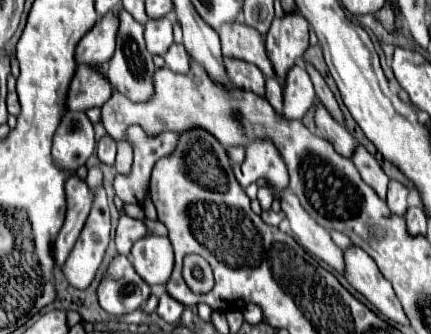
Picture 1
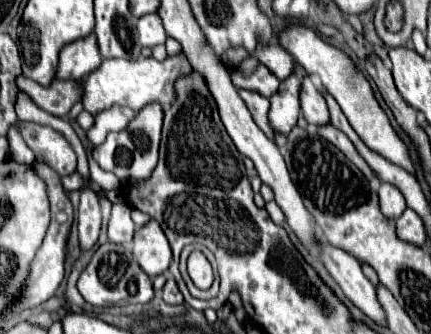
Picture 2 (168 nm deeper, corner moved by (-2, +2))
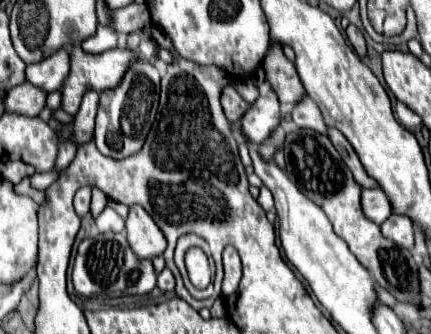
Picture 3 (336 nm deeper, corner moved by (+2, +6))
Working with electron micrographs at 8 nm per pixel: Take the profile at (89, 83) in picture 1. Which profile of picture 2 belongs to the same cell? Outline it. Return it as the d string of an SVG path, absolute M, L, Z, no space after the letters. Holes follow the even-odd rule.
M17 76L19 90L27 92L31 100L53 116L67 116L75 102L83 96L83 86L79 80L55 80L51 86L41 86L25 76Z

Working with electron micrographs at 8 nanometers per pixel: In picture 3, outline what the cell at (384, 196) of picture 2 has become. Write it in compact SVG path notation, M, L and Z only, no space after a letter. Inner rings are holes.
M381 188L363 190L361 192L361 208L363 208L363 214L375 224L383 224L391 216L389 200Z

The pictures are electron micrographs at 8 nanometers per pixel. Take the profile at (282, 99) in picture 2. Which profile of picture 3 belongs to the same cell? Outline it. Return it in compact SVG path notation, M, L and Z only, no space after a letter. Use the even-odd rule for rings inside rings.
M265 82L259 86L261 96L247 108L245 116L239 120L239 128L249 144L263 144L267 136L279 126L281 122L281 110L279 100L273 92L273 88Z

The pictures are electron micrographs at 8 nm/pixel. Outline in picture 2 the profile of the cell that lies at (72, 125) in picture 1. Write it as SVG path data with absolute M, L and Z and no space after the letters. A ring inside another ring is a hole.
M17 122L27 146L35 156L43 156L47 164L61 176L69 176L77 170L77 154L65 136L49 126L39 126L33 122Z

